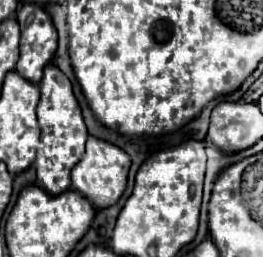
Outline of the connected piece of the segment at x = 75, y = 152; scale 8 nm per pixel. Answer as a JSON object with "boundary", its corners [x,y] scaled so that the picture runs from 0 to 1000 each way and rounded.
{"boundary":[[[190,245],[167,268],[167,300],[144,331],[160,370],[137,432],[144,432],[144,479],[160,502],[160,533],[152,533],[160,556],[137,595],[129,650],[144,673],[144,704],[167,720],[167,735],[198,759],[221,759],[266,728],[266,665],[319,603],[319,556],[327,556],[335,510],[312,463],[297,393],[274,362],[274,323],[213,253]]]}

